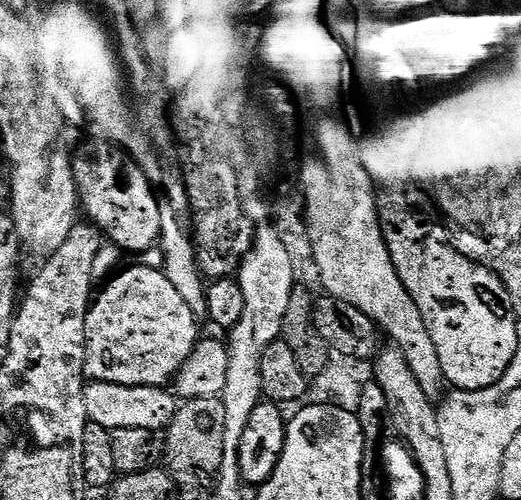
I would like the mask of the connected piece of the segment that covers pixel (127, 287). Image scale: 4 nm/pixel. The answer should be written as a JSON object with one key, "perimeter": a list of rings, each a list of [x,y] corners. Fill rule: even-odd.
{"perimeter":[[[128,267],[117,270],[99,288],[86,317],[86,345],[84,346],[84,373],[89,380],[131,387],[167,388],[175,380],[176,371],[182,369],[186,357],[196,348],[202,332],[196,325],[198,317],[174,285],[165,277],[163,270],[152,267]]]}

